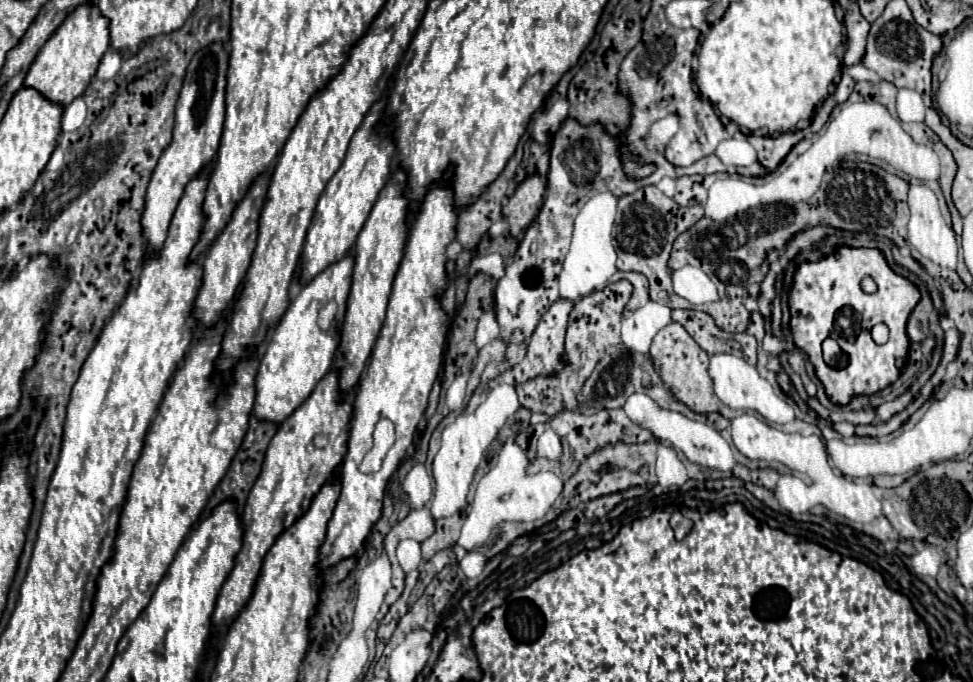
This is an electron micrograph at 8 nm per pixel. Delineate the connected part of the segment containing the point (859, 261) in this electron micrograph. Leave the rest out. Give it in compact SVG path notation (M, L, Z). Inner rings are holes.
M838 246L834 254L824 256L818 262L802 262L794 274L794 282L788 296L790 306L790 330L794 344L804 350L814 364L816 376L826 388L826 394L834 404L848 404L856 394L876 394L886 388L906 368L906 356L910 340L906 336L906 320L920 300L918 288L888 268L884 254L876 248L848 248ZM870 276L876 280L878 290L866 294L860 282ZM876 322L884 322L890 328L886 344L876 344L870 336L870 328ZM832 336L838 340L846 354L844 368L832 368L822 358L822 340Z

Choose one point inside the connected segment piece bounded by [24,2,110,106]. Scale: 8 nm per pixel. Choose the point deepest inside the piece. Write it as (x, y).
(65, 66)

